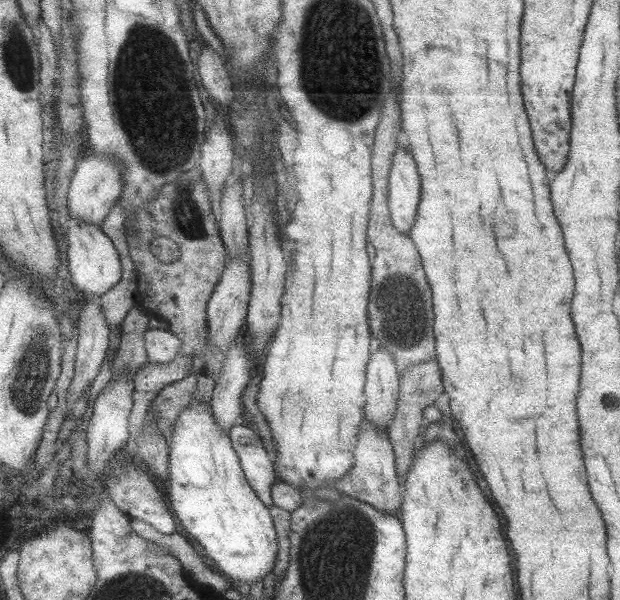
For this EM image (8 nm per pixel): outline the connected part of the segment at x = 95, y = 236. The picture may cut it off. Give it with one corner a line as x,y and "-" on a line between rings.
73,219
68,231
68,257
70,273
74,286
82,290
87,297
104,297
118,283
122,282
124,275
123,259
119,248
104,231
100,224
88,222
84,219

